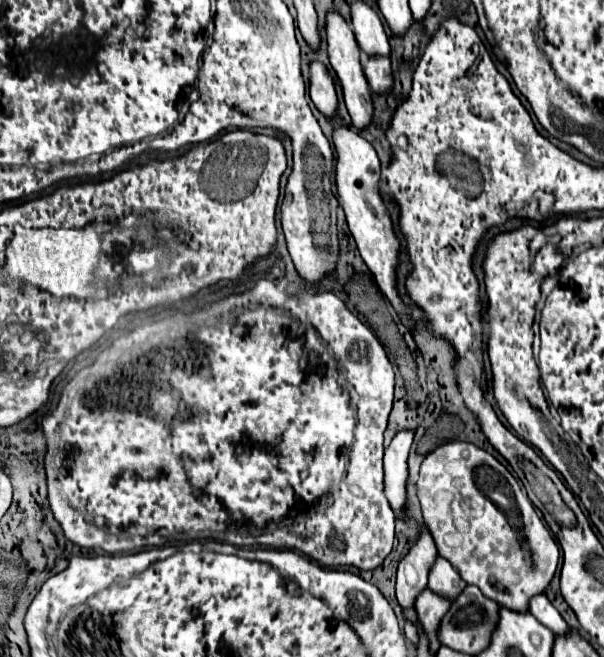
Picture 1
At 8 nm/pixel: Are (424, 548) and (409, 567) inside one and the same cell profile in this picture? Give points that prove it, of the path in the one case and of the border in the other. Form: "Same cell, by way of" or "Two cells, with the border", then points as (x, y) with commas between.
Same cell, by way of (407, 565)

